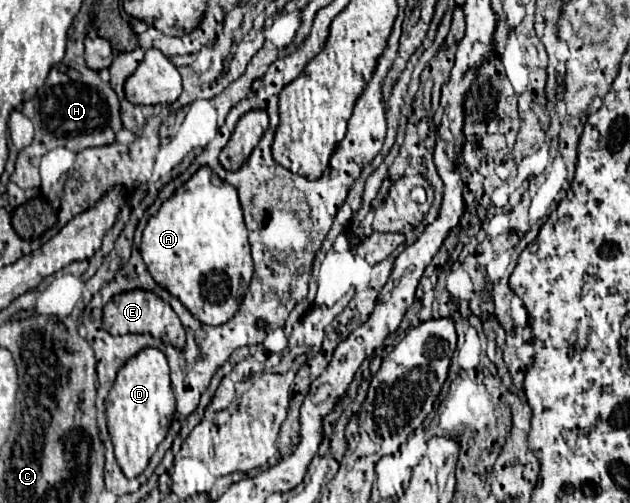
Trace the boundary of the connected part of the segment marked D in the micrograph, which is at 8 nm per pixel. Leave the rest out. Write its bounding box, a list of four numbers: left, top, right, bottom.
[105,348,175,478]

